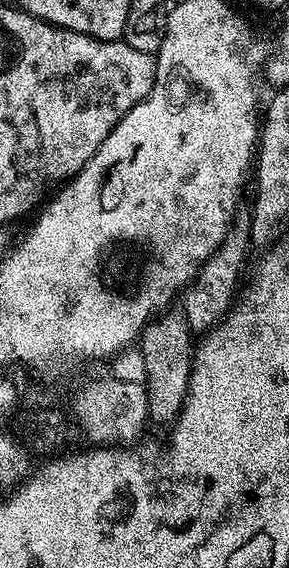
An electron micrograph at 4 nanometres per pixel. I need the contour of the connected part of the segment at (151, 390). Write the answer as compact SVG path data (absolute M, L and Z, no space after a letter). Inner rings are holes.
M168 313L162 320L148 325L141 338L143 346L143 370L147 373L147 403L149 418L159 426L174 427L178 422L183 406L186 404L187 392L191 388L191 368L193 365L193 331L182 313Z

